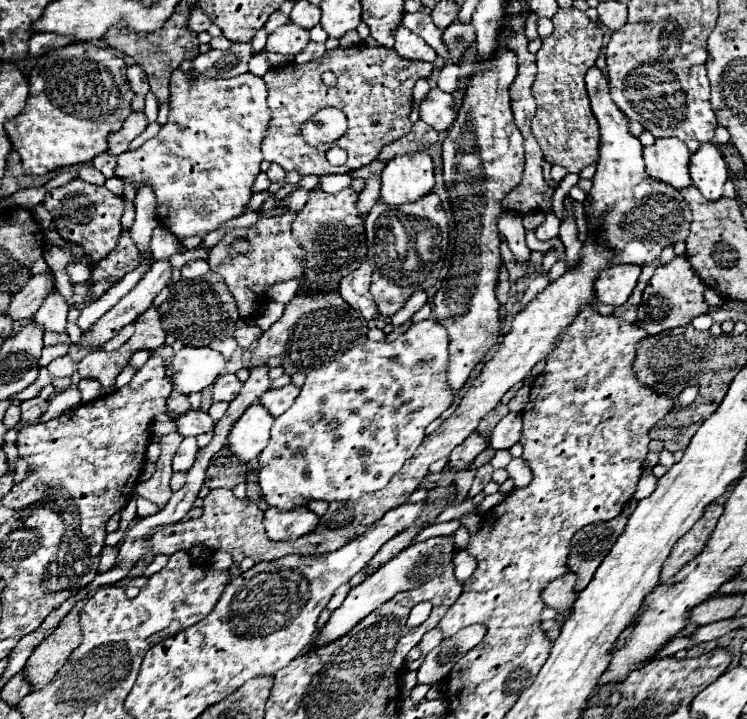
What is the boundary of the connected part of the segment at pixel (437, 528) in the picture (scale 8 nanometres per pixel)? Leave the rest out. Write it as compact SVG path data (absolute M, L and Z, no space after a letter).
M451 520L451 522L437 522L437 524L431 524L429 528L425 528L415 542L421 542L421 540L427 540L431 536L441 536L441 534L455 534L457 528L461 528L461 520Z

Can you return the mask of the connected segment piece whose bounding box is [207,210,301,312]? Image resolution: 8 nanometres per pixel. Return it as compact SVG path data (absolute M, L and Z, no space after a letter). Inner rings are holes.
M285 212L273 218L261 218L251 228L241 228L229 232L215 248L209 252L209 266L217 274L223 276L231 294L237 300L239 312L259 312L265 306L265 292L269 286L293 280L301 276L301 246L291 238L291 222L293 212ZM235 240L247 240L249 250L245 254L237 254L231 246Z

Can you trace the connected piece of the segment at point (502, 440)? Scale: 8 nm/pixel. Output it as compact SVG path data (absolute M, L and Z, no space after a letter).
M509 412L491 432L491 446L495 450L507 450L513 444L519 442L521 438L521 430L523 430L523 422L521 422L521 414Z

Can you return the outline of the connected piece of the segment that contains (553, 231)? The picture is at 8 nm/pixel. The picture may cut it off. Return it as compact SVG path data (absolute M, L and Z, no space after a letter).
M549 212L549 214L545 214L545 216L547 216L547 220L535 230L535 236L537 236L541 242L547 242L547 240L559 236L559 220L557 220L557 216L555 216L553 212Z

